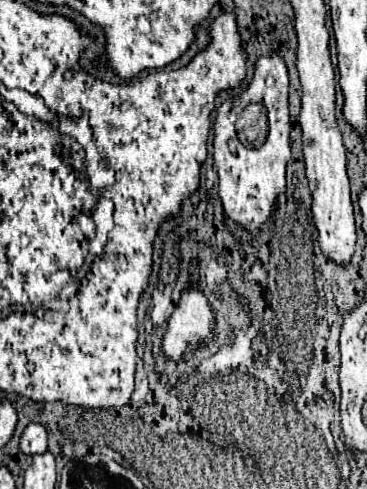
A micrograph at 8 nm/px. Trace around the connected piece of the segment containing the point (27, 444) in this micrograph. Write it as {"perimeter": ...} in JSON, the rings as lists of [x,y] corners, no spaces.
{"perimeter":[[[31,423],[25,427],[21,441],[19,441],[19,449],[25,455],[37,455],[37,453],[45,453],[47,451],[47,431],[43,425],[39,423]]]}

